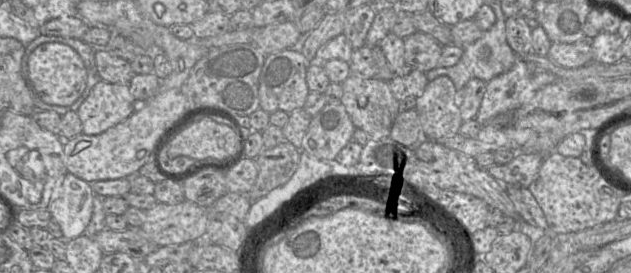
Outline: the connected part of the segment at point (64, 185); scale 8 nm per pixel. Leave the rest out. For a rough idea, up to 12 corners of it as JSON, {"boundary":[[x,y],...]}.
{"boundary":[[68,172],[47,210],[64,240],[85,233],[94,196]]}

